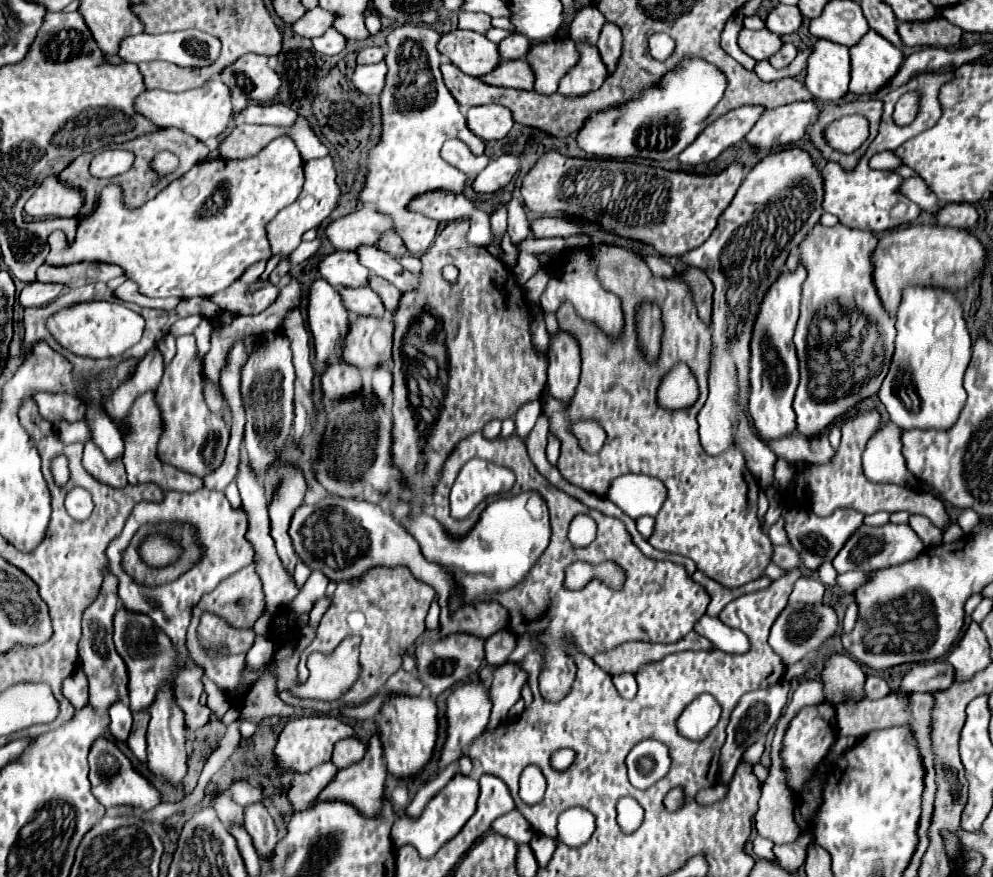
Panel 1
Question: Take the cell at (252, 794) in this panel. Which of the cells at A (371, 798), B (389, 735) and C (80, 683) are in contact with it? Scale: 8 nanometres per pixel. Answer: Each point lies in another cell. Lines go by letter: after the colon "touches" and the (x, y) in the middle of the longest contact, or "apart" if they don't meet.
A: apart
B: apart
C: apart

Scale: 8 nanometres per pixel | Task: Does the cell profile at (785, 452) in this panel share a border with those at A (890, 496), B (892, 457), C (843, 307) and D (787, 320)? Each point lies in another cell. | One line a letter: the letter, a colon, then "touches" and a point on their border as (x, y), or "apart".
A: touches (821, 462)
B: apart
C: touches (807, 436)
D: touches (781, 436)

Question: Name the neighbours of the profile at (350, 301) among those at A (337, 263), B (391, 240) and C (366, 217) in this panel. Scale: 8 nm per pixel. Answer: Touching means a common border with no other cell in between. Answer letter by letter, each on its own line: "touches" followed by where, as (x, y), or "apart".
A: touches (352, 286)
B: apart
C: apart

